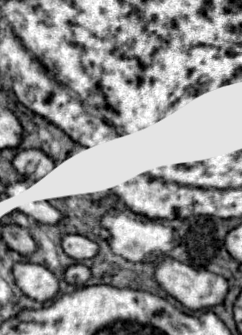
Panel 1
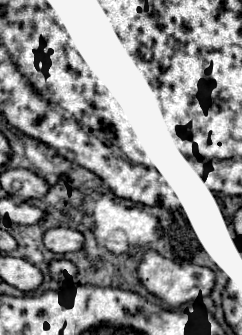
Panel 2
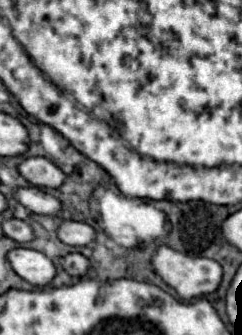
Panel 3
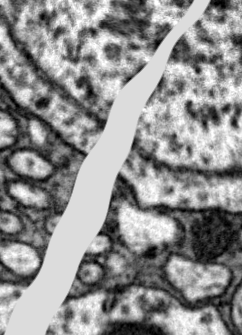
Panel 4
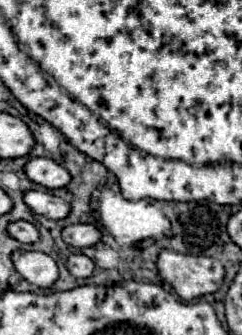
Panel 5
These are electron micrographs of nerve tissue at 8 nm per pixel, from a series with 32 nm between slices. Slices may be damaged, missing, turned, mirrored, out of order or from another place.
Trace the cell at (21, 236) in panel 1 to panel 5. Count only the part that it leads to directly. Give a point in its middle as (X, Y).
(23, 231)

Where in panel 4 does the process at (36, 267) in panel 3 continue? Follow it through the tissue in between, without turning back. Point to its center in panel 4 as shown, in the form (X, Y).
(22, 259)

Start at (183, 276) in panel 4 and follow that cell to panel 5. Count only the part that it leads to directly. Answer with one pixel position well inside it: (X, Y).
(193, 277)

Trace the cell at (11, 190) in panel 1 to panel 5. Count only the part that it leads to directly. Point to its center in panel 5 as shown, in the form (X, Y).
(45, 204)

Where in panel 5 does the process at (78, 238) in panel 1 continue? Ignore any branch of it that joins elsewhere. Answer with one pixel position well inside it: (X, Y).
(80, 236)

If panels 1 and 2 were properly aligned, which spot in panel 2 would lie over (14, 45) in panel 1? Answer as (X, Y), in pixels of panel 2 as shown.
(10, 72)

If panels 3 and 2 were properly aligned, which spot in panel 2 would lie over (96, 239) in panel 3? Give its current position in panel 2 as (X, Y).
(87, 245)

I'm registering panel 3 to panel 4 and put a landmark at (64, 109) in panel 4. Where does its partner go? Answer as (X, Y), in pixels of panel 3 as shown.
(75, 115)

